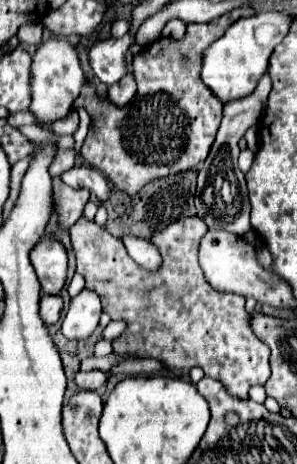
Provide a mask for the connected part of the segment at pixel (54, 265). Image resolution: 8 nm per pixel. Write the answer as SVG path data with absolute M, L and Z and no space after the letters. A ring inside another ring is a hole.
M42 239L30 253L32 265L42 285L42 293L60 293L66 281L68 253L58 239Z

